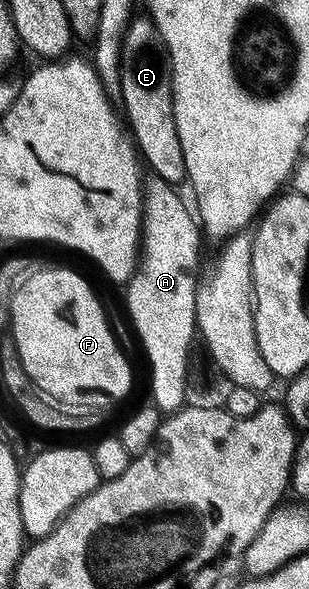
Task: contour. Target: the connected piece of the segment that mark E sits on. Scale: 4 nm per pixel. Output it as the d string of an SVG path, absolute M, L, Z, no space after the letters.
M148 16L134 17L123 36L119 100L121 104L125 104L123 118L127 123L128 133L136 145L140 161L148 169L149 166L153 169L150 170L152 177L174 184L184 183L187 178L187 164L183 144L179 144L179 132L175 128L173 65L165 41L157 31L157 25Z

